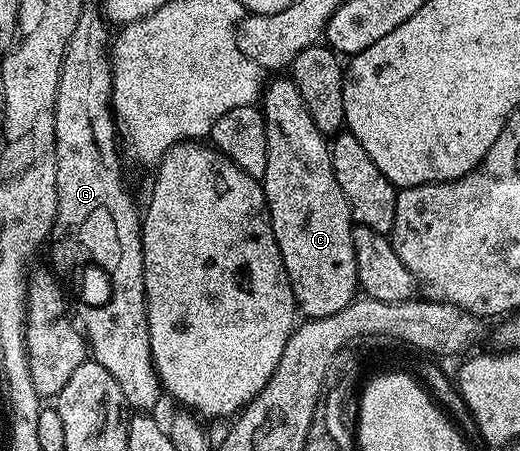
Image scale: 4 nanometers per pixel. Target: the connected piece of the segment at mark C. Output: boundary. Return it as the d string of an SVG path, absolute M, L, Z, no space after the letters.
M273 77L264 84L259 106L267 129L267 173L263 180L269 220L283 257L298 312L310 319L339 313L359 291L353 214L331 169L330 140L311 121L292 78Z

